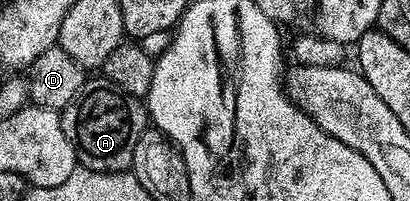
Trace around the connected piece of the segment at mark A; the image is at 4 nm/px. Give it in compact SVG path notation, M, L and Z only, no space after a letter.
M89 77L60 116L63 129L77 151L77 162L84 170L129 171L132 168L135 141L147 129L147 107L138 96L125 94L104 77Z

